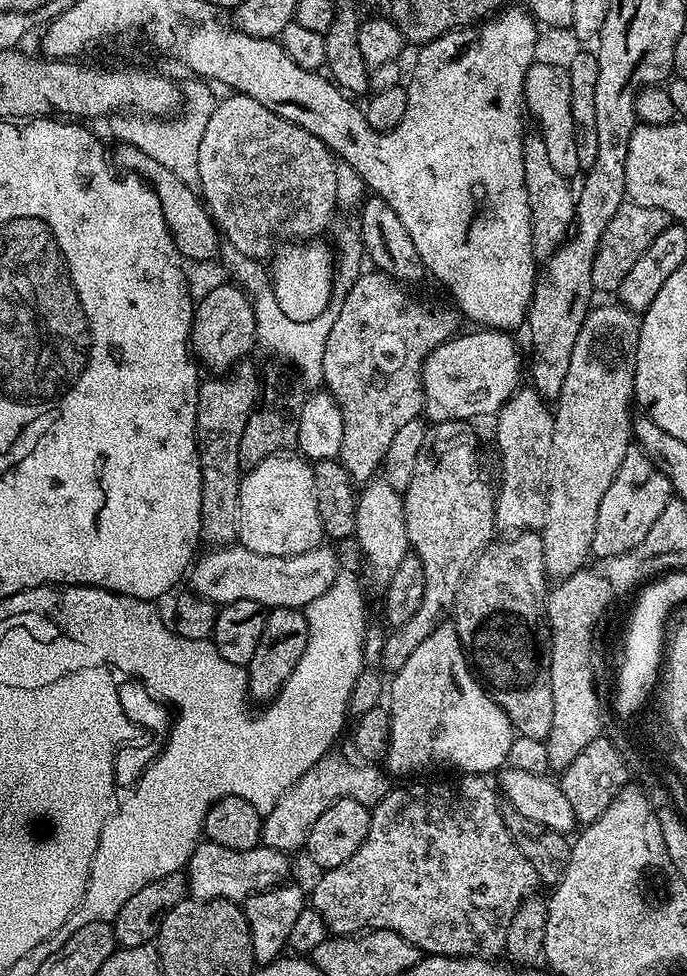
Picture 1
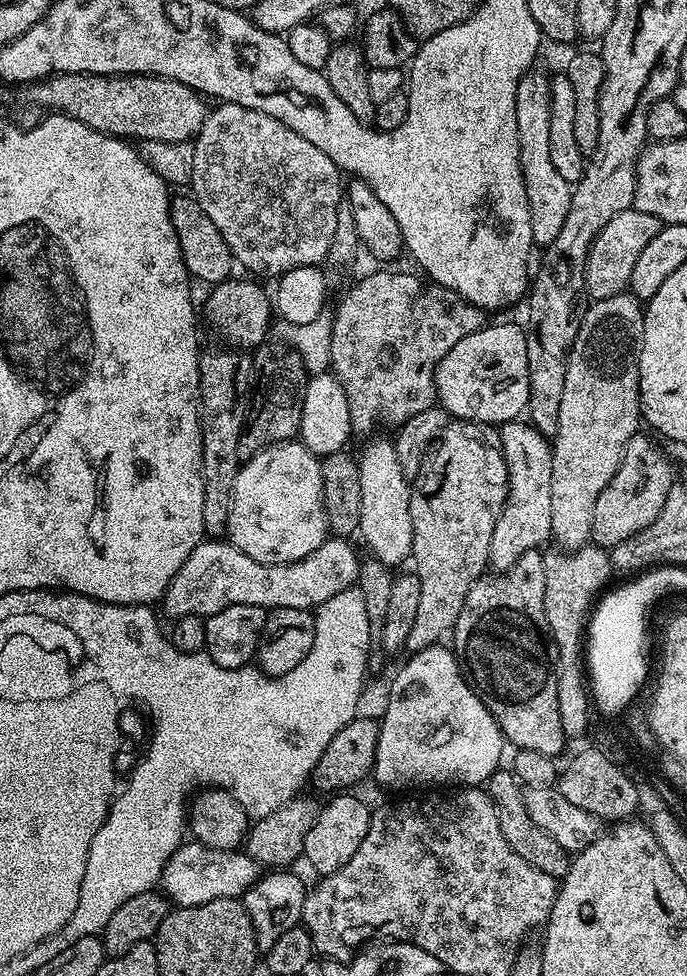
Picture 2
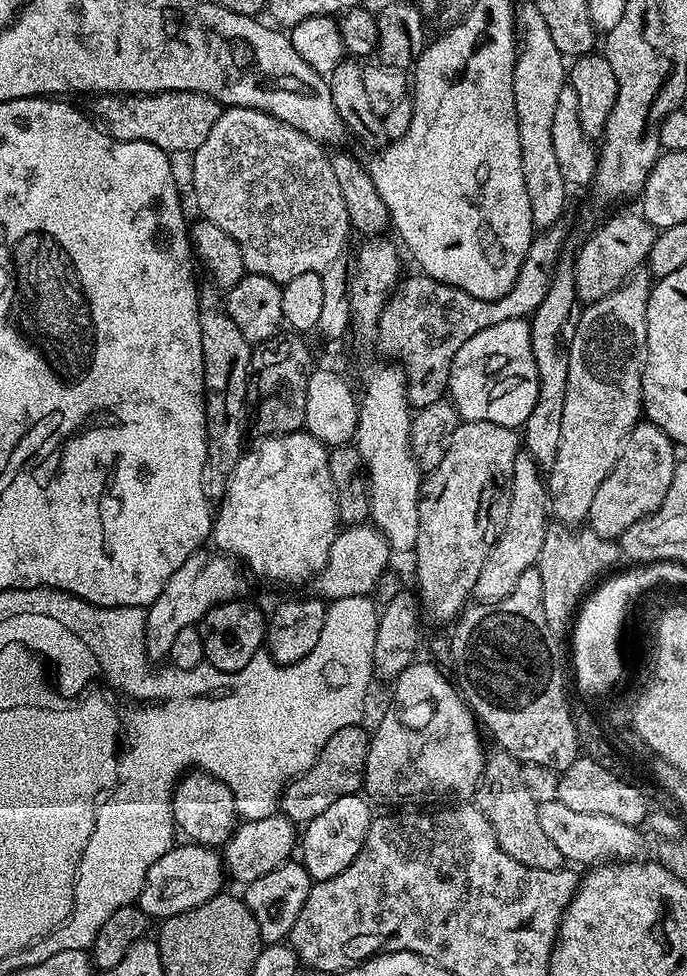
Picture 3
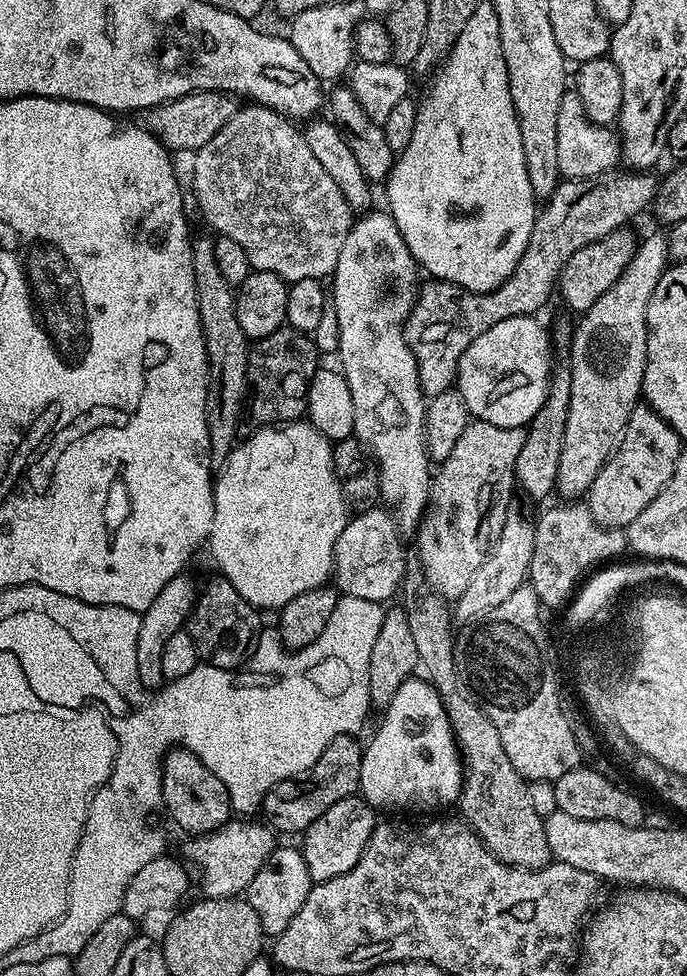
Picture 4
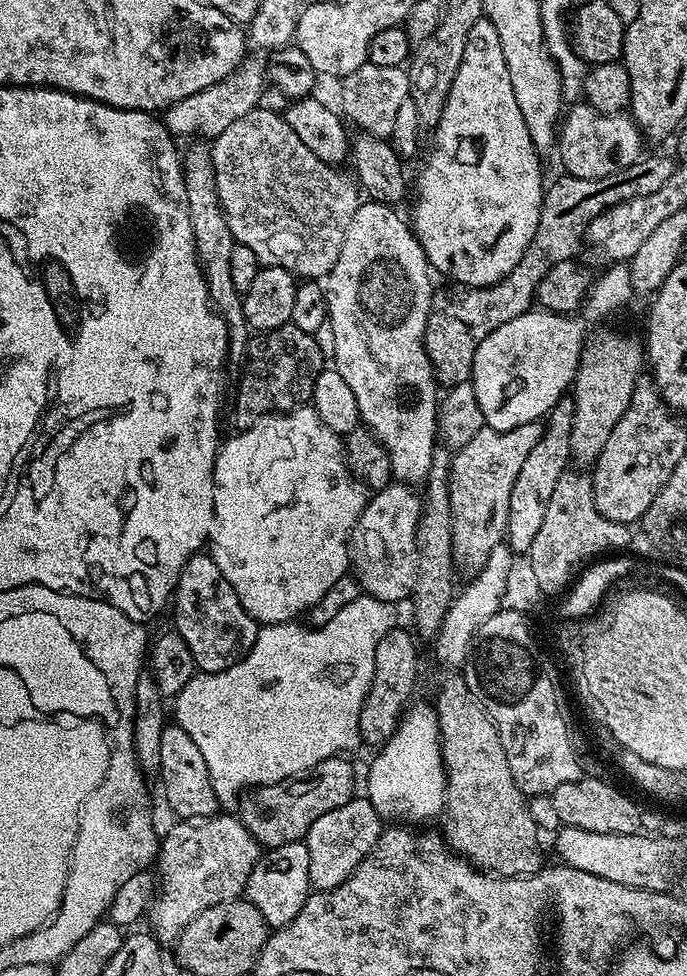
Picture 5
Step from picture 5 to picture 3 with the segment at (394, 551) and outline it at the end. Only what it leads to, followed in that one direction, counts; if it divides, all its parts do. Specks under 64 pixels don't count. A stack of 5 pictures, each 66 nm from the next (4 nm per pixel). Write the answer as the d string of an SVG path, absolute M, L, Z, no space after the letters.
M365 522L337 531L326 564L314 577L315 595L331 602L338 598L354 598L375 593L378 578L382 578L382 574L389 571L388 556L390 557L390 549L386 538L371 523Z

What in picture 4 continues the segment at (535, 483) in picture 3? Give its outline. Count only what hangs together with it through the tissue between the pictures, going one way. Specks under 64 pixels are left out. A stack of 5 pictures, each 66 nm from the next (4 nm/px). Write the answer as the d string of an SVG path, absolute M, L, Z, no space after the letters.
M516 514L509 515L508 521L502 526L500 536L492 542L492 547L488 550L488 556L482 562L482 566L478 566L478 571L474 574L474 578L470 578L470 586L466 586L466 591L454 601L454 616L457 621L472 620L468 622L476 622L487 616L490 610L494 610L494 606L502 606L502 602L506 602L506 598L510 598L510 594L514 594L518 589L525 587L528 579L528 567L530 566L530 558L534 554L534 524L531 519L523 520Z

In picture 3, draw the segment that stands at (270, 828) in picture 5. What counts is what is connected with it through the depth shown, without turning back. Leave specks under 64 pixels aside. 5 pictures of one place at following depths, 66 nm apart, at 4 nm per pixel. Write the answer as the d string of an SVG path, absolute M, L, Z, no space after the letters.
M360 724L342 726L342 730L330 734L314 766L310 766L310 770L306 770L301 776L284 785L278 808L287 820L291 820L297 826L303 826L309 820L318 818L318 814L322 814L322 810L327 810L333 802L338 802L338 798L361 791L370 741L369 733L367 731L364 733L362 729Z

